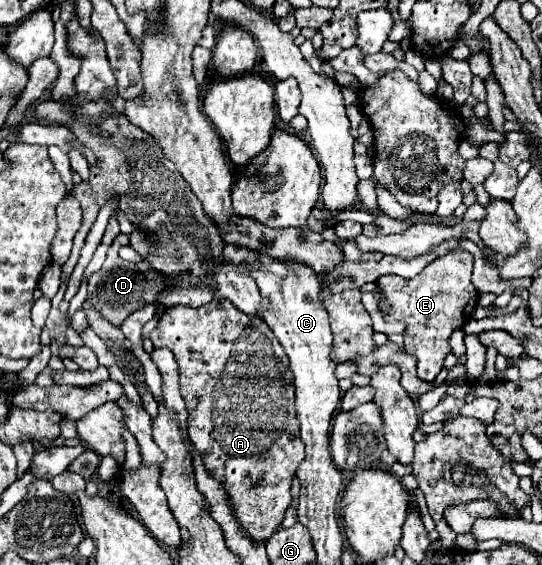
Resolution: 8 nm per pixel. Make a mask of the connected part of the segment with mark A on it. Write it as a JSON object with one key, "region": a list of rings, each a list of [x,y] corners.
{"region":[[[213,300],[201,308],[185,308],[185,306],[167,308],[165,314],[161,316],[161,322],[157,324],[157,328],[149,334],[149,338],[155,348],[167,346],[175,354],[175,360],[179,364],[179,376],[181,376],[181,396],[185,398],[185,404],[189,410],[189,440],[193,442],[195,450],[201,454],[205,470],[209,472],[209,476],[213,476],[217,482],[223,484],[223,488],[229,496],[229,502],[233,506],[235,518],[239,520],[239,526],[245,532],[245,536],[249,536],[255,542],[267,542],[279,530],[279,526],[285,518],[285,510],[291,504],[291,478],[293,478],[299,462],[305,456],[303,444],[299,438],[299,424],[297,424],[297,416],[295,416],[293,374],[289,372],[289,362],[285,356],[285,350],[279,346],[271,328],[261,318],[245,316],[243,312],[237,312],[237,308],[233,308],[233,304],[229,304],[229,300]]]}

